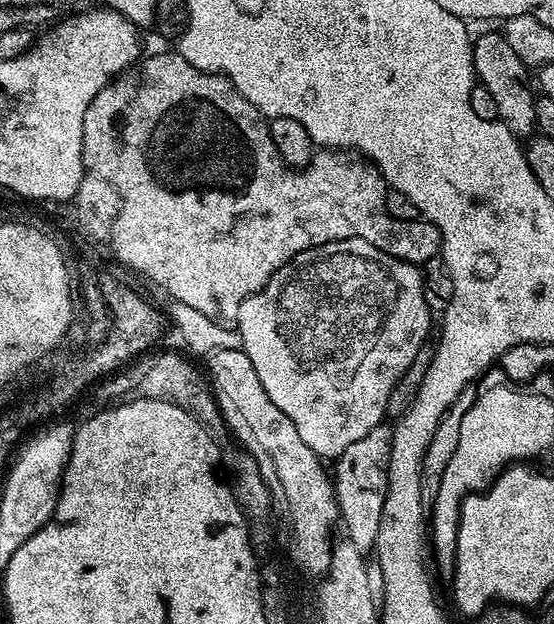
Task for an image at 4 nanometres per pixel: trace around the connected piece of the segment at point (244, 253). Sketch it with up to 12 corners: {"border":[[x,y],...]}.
{"border":[[175,50],[99,89],[83,166],[114,259],[218,322],[297,254],[416,266],[354,150],[288,167]]}

